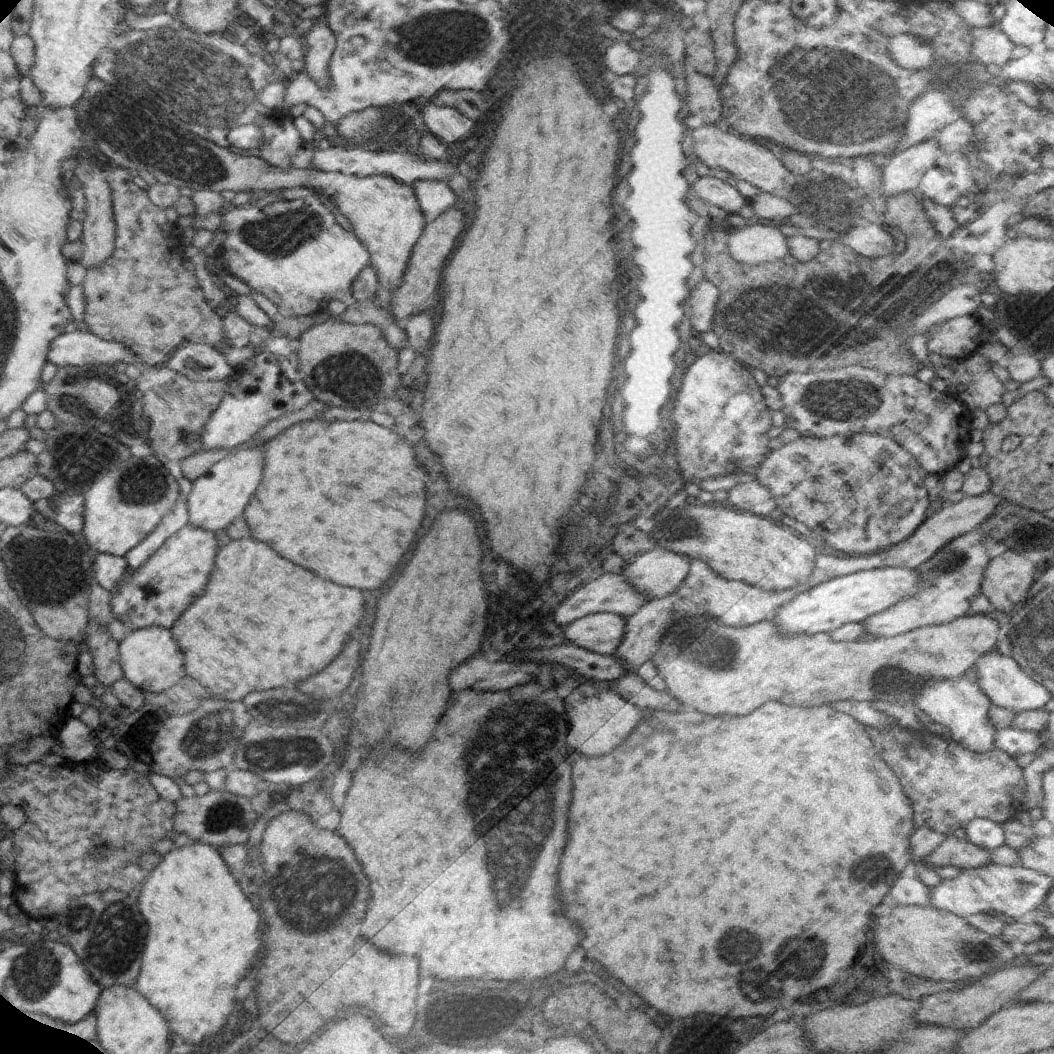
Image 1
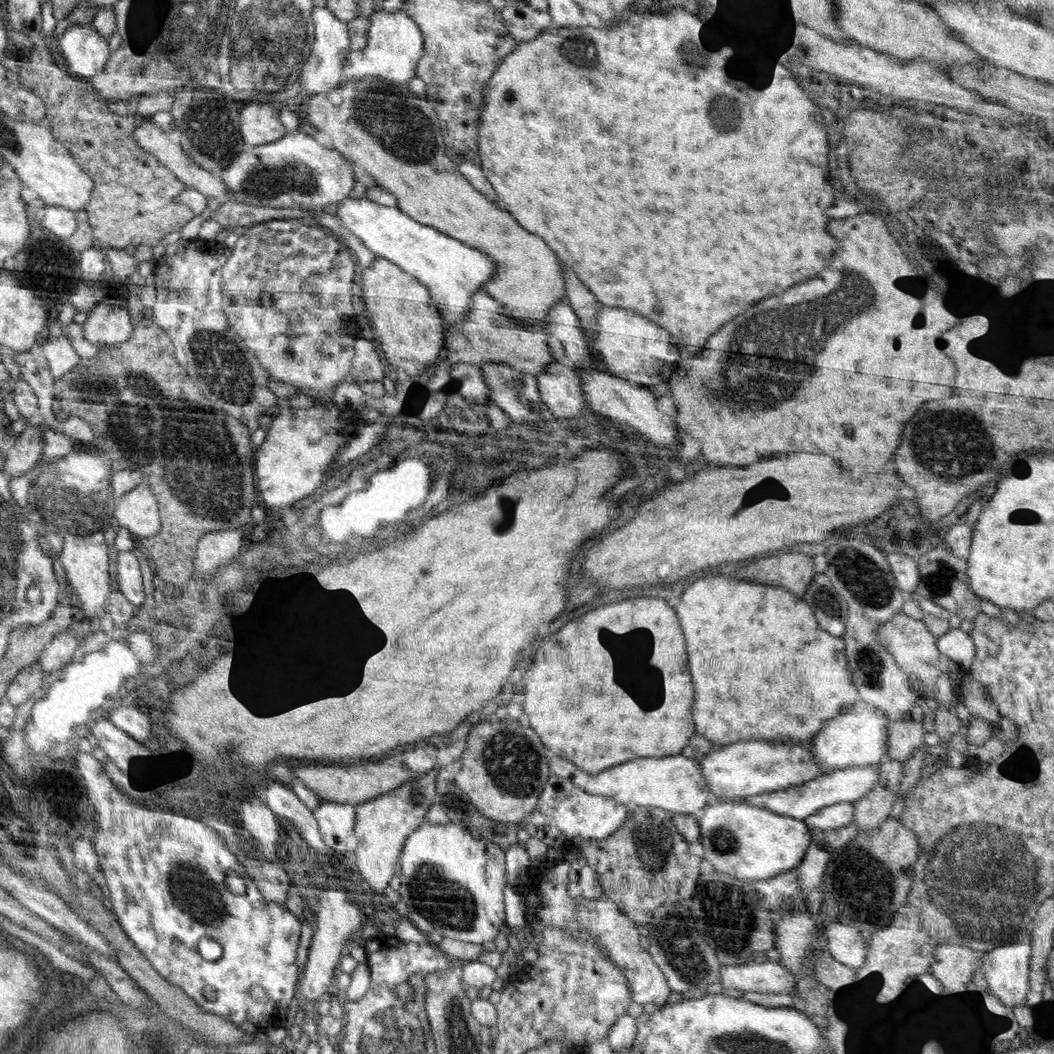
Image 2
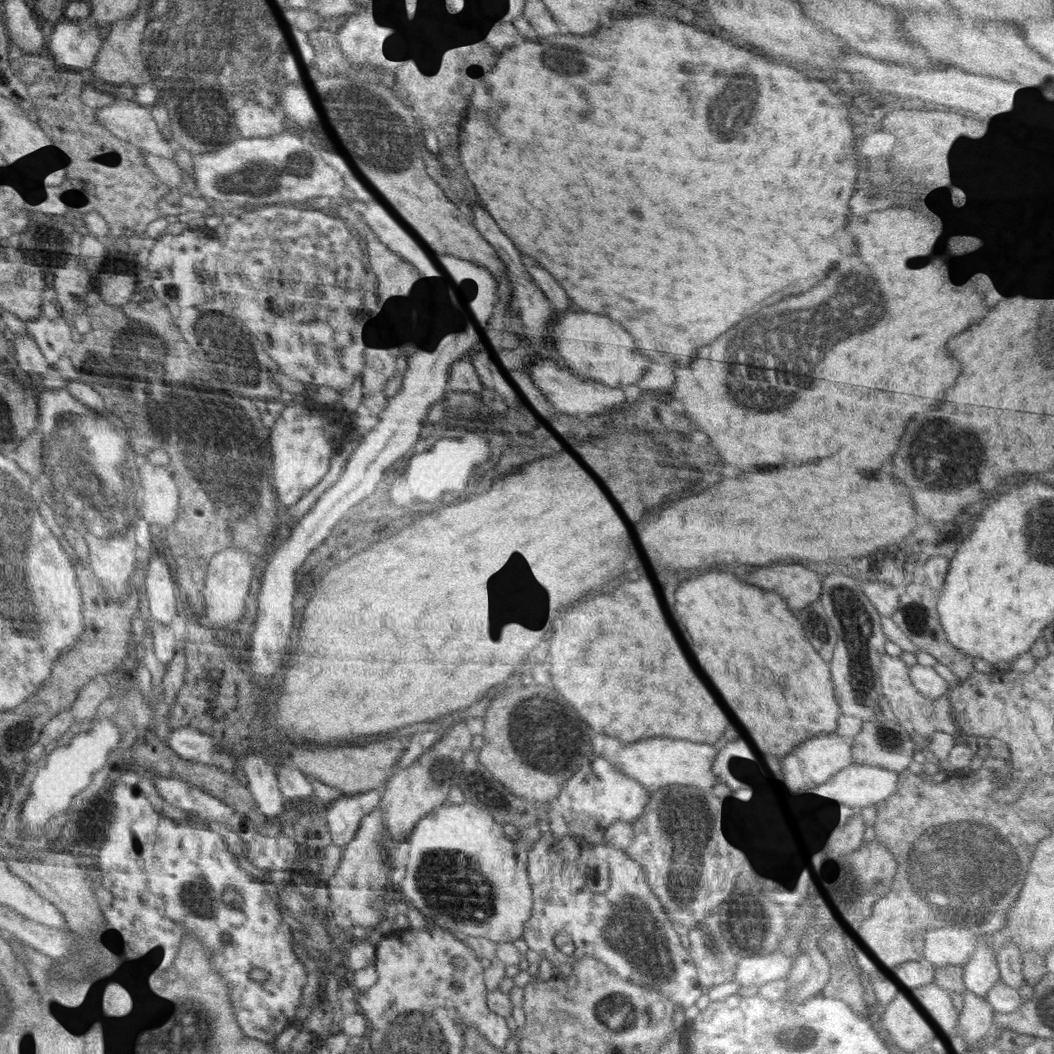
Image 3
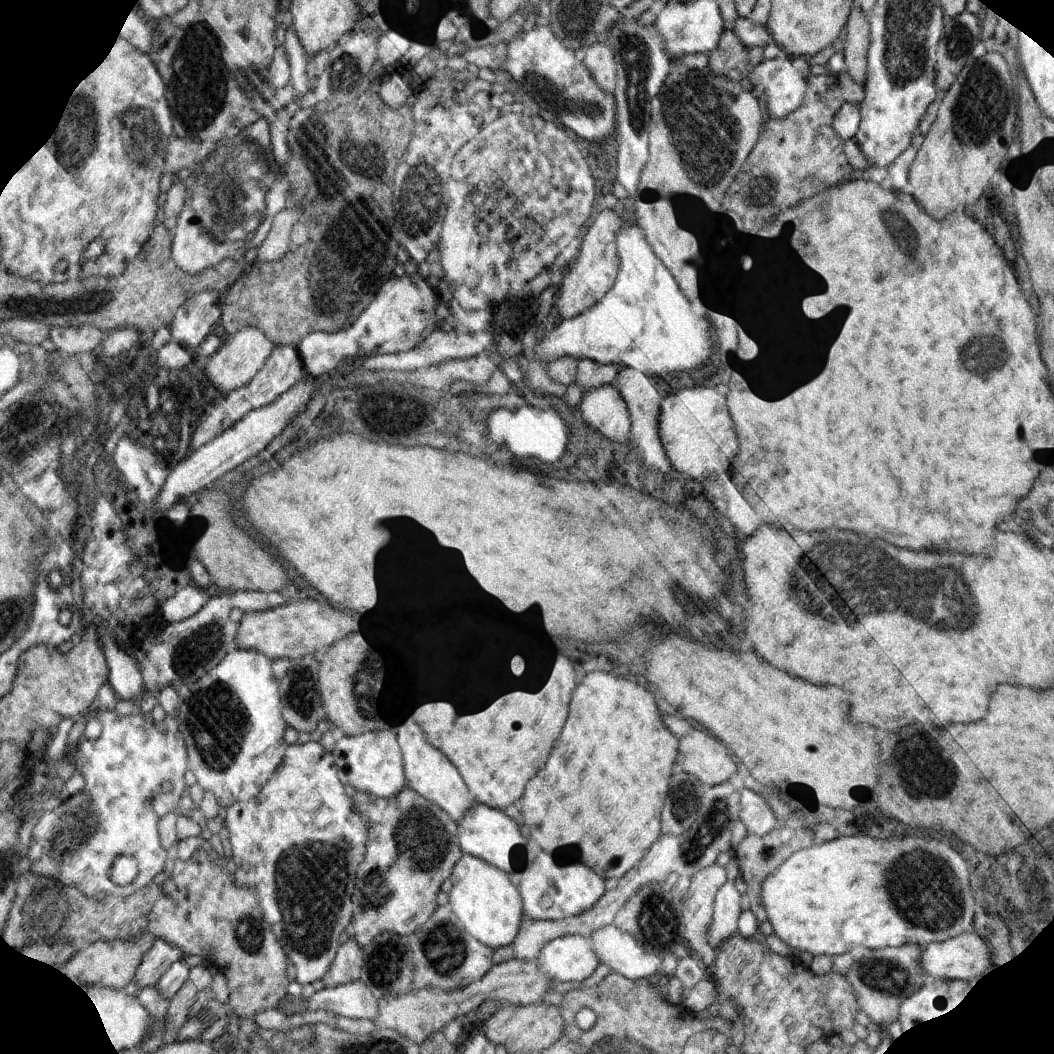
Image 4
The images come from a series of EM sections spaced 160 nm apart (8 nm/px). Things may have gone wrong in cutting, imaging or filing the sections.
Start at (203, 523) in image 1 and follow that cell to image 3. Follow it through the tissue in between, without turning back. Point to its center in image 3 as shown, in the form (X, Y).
(657, 763)

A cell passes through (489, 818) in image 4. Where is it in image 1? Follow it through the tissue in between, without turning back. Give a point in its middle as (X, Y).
(164, 587)

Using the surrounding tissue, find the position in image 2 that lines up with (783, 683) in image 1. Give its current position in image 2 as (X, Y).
(487, 223)

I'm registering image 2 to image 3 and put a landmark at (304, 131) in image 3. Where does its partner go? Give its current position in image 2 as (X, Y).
(306, 140)

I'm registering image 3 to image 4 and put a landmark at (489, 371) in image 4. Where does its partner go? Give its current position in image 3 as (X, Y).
(403, 431)

